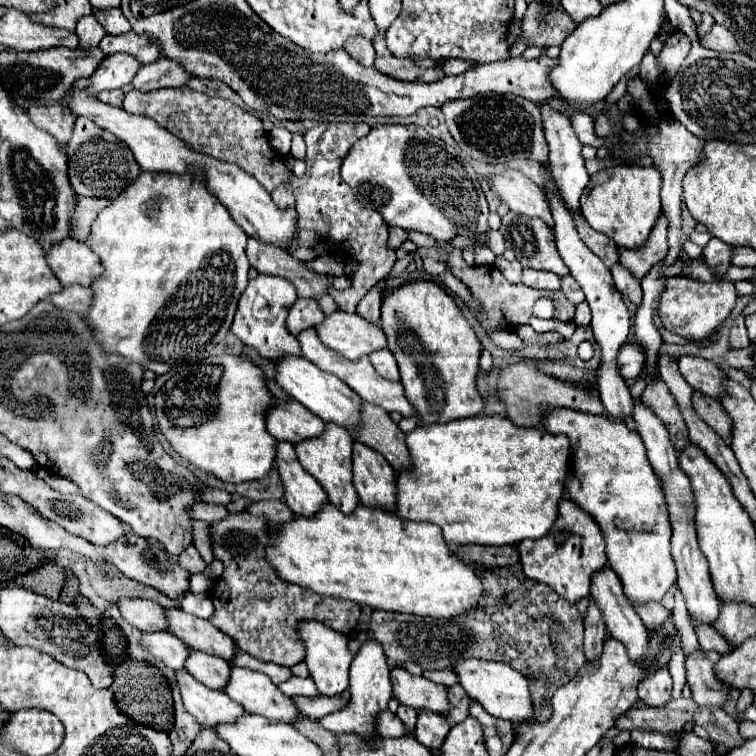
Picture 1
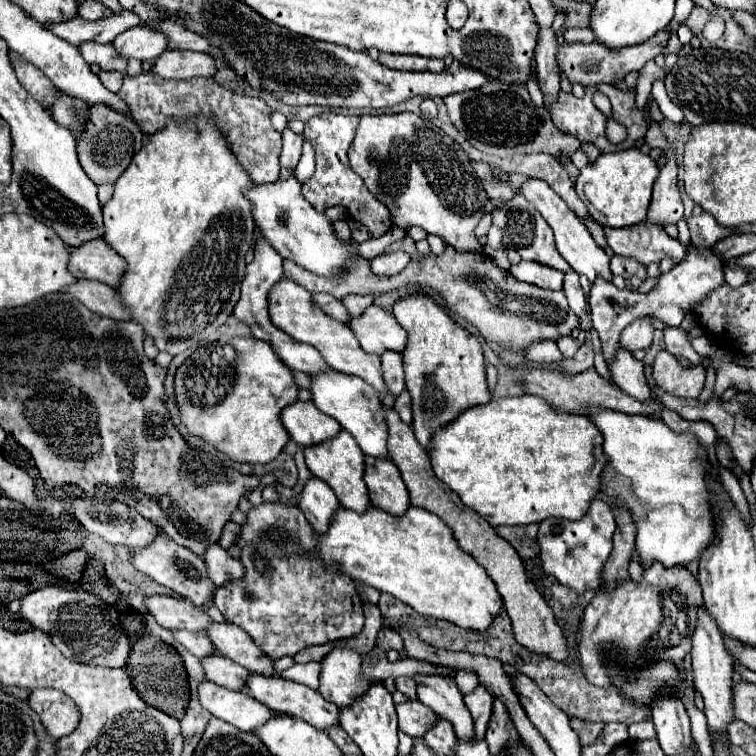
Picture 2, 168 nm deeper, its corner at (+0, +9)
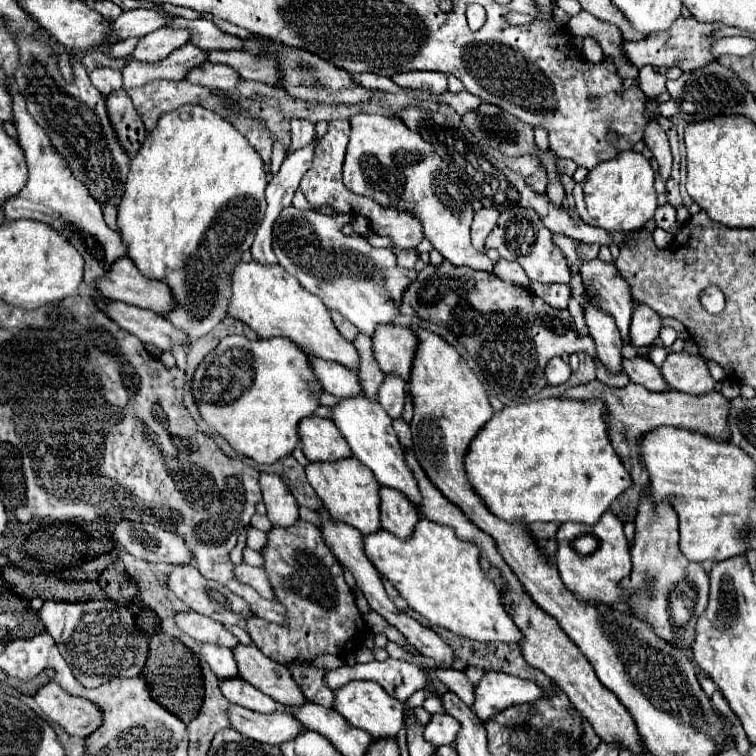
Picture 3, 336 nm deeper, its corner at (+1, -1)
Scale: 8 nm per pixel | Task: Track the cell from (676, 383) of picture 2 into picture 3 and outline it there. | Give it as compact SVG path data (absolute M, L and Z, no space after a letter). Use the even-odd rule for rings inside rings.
M670 352L660 368L666 384L672 390L688 394L706 394L714 390L714 378L708 372L702 356L690 356L686 352Z

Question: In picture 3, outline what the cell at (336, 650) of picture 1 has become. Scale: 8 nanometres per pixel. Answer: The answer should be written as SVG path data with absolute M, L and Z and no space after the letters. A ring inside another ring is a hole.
M352 680L348 684L344 684L342 688L338 688L334 692L334 704L332 708L342 714L352 726L366 730L368 734L372 734L374 738L382 738L382 736L396 736L398 730L404 724L404 710L408 708L408 702L398 702L394 698L390 698L382 686L378 686L376 682L370 680Z

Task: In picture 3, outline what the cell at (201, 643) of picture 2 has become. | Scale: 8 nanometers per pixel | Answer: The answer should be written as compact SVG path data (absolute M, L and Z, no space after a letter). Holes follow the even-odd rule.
M202 644L202 654L204 662L208 662L208 666L212 668L212 672L218 678L234 678L238 676L238 668L232 656L230 648L222 648L222 646L214 646L214 644Z

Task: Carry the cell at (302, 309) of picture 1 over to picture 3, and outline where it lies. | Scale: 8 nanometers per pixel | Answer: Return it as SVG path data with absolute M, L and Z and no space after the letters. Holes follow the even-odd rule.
M330 312L330 316L332 316L332 320L334 320L334 324L336 324L336 328L338 328L338 332L346 338L346 340L354 340L356 338L356 334L358 334L358 328L354 326L354 324L350 324L346 318L342 318L342 314L338 314L338 312Z

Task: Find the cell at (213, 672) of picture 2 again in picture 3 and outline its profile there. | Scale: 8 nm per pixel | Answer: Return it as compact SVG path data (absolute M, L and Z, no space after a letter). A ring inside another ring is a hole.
M238 676L220 680L220 692L232 704L238 704L238 706L244 706L244 708L250 708L256 712L274 712L278 708L270 696L262 694L258 688L254 688L252 684L248 684L246 680L242 680Z

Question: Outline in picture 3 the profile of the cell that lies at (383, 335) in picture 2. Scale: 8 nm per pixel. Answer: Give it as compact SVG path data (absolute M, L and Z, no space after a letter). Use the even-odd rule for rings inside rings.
M394 324L378 326L372 336L372 350L382 372L396 372L408 380L416 352L416 336L410 328Z

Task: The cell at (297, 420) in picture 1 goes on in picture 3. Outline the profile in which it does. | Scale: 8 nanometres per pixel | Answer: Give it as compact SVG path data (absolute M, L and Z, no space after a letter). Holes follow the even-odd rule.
M318 416L304 418L298 424L298 432L302 442L302 452L310 462L314 460L328 462L352 456L350 448L346 446L346 440L342 438L342 434L338 434L338 428L328 418L318 418Z

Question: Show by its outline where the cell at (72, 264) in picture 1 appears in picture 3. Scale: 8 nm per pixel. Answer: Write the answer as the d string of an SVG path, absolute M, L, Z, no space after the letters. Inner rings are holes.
M126 256L118 258L118 262L96 280L96 290L108 300L148 308L158 314L172 308L170 288L164 282L144 278Z

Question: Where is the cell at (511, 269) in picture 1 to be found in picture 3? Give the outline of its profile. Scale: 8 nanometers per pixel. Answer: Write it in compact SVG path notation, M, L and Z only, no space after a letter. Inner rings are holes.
M500 258L498 264L494 266L494 274L516 286L526 286L526 282L530 282L530 278L526 276L526 272L522 270L522 266L518 262L508 262L504 258Z

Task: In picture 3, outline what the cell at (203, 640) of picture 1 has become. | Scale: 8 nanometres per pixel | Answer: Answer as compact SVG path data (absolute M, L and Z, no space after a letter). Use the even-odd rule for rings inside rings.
M238 644L232 648L236 664L238 664L238 676L242 676L246 682L274 698L282 706L298 706L306 698L302 696L298 684L294 682L290 670L270 658L266 658L256 646L244 646Z

